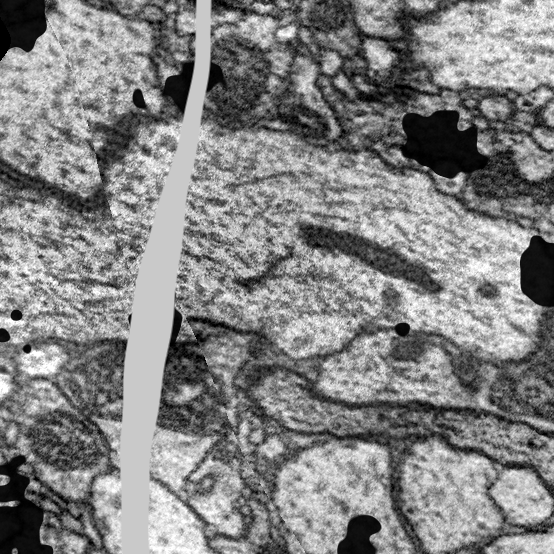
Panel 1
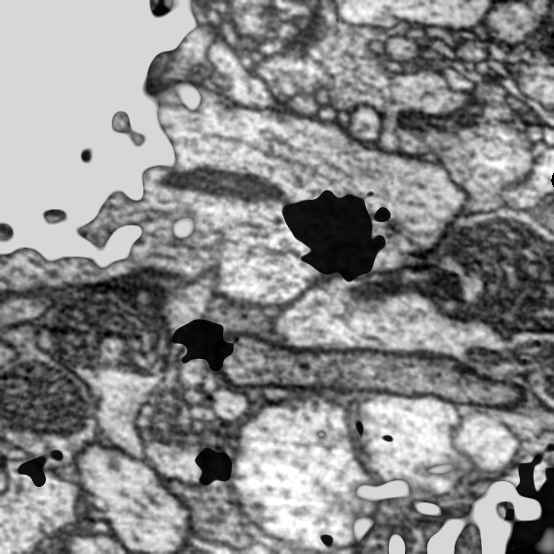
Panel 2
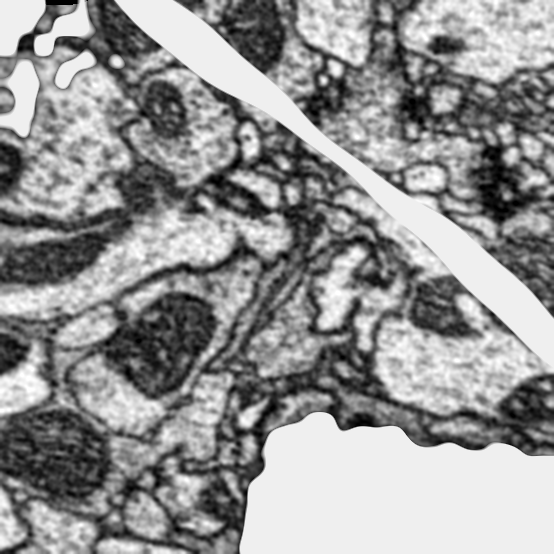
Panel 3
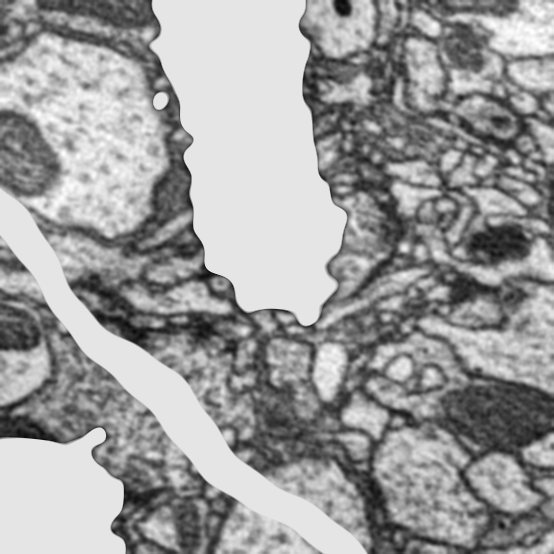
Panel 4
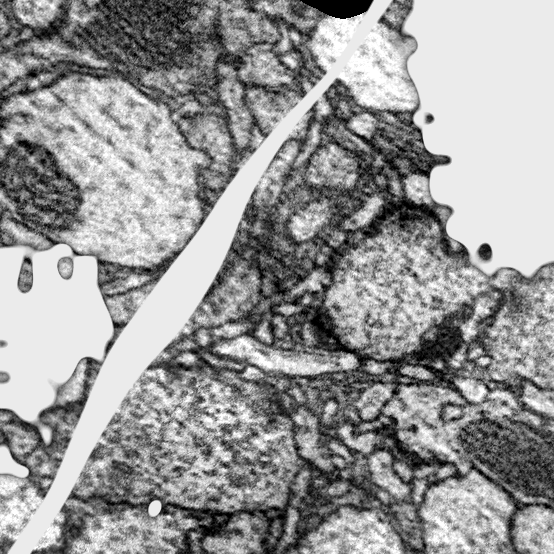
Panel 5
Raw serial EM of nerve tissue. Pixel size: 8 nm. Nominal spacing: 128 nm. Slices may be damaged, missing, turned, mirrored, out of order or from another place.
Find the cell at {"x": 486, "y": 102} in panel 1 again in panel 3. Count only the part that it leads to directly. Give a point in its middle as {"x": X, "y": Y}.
{"x": 442, "y": 100}

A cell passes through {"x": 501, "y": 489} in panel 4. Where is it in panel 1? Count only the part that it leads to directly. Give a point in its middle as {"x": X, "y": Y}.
{"x": 525, "y": 500}

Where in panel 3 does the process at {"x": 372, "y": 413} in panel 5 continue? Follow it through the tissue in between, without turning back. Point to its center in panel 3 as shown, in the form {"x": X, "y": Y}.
{"x": 347, "y": 302}

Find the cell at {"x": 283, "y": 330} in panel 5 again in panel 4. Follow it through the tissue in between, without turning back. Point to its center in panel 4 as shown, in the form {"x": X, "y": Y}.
{"x": 220, "y": 282}

